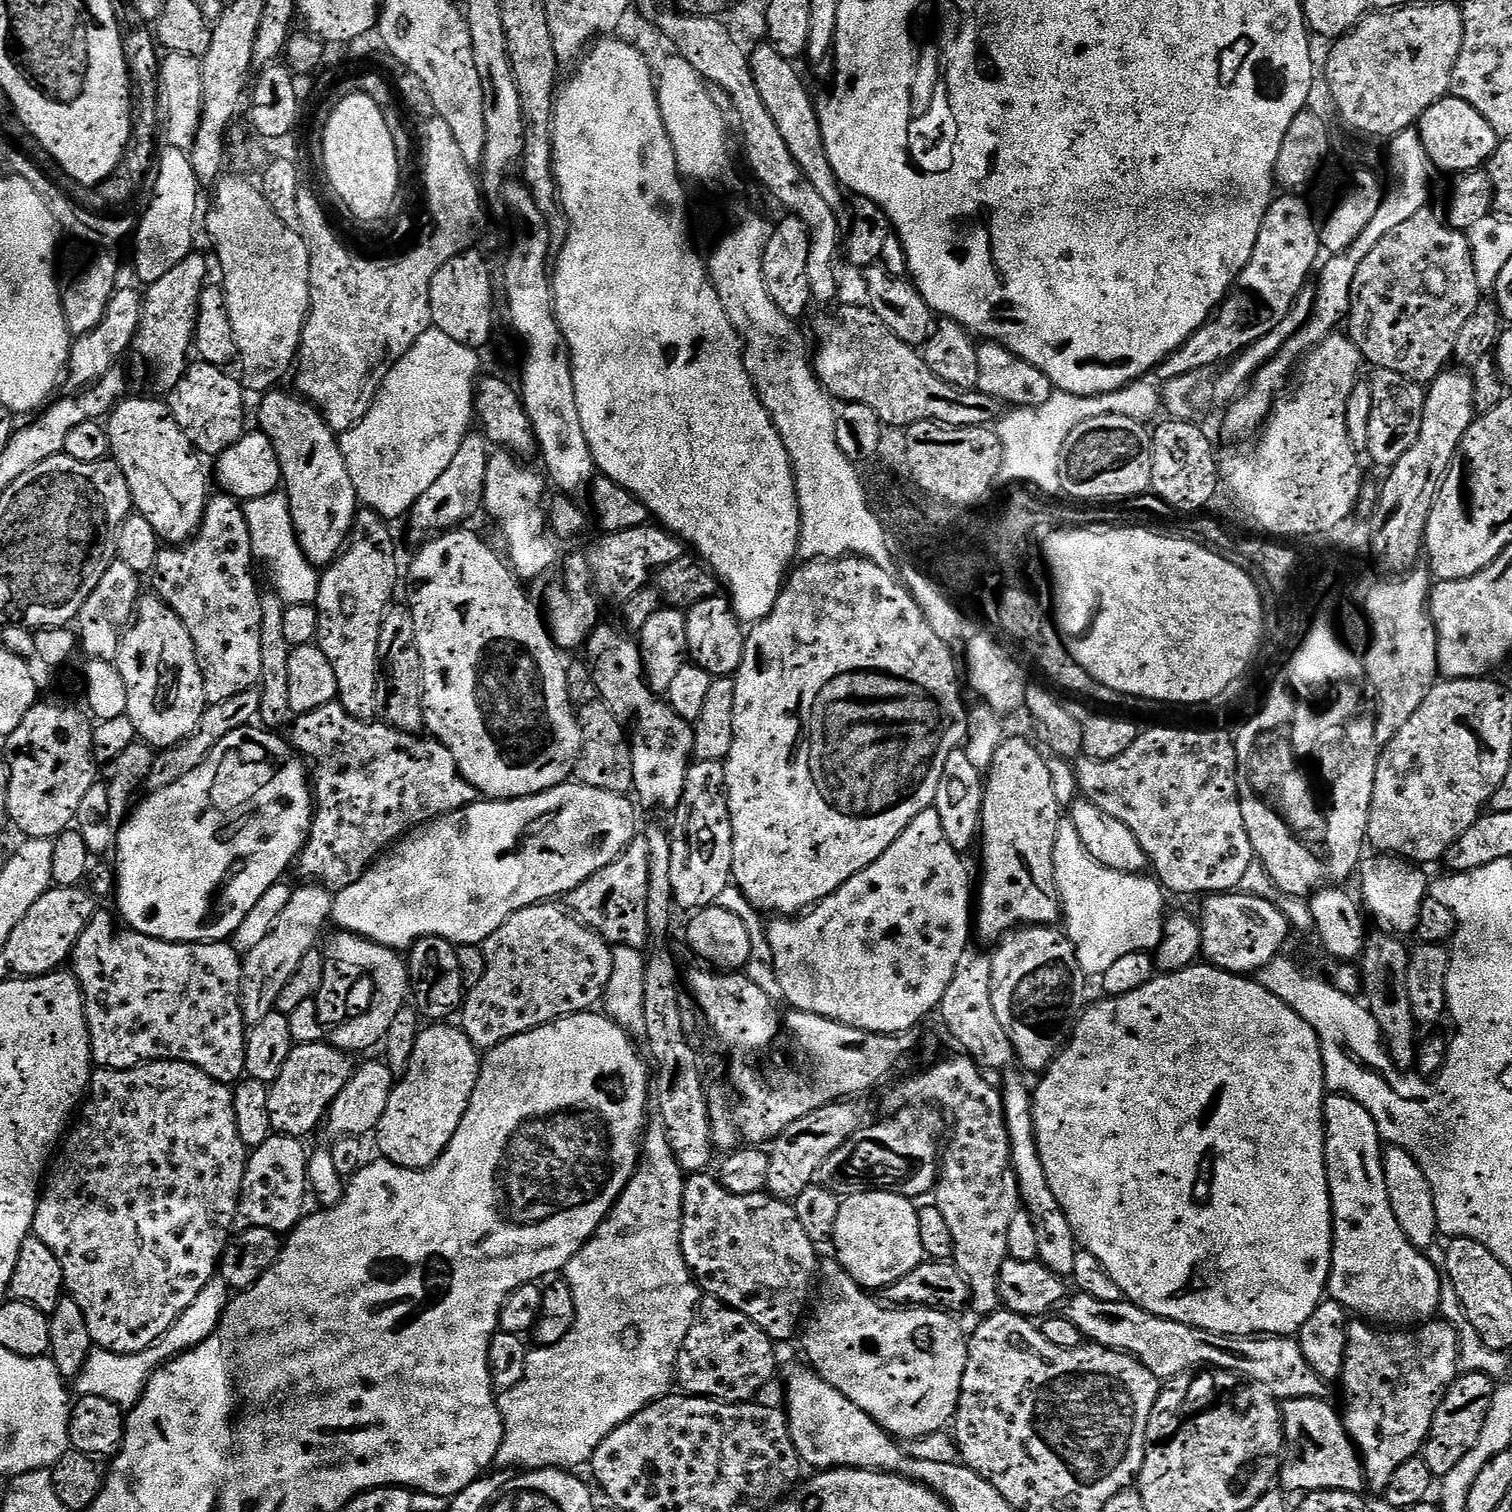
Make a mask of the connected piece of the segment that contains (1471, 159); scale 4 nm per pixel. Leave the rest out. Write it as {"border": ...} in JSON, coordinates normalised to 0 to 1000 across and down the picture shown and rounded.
{"border":[[[960,62],[954,66],[948,67],[943,75],[940,75],[938,80],[940,93],[943,97],[943,102],[946,102],[948,109],[958,115],[964,114],[975,114],[981,112],[989,101],[991,91],[989,87],[972,70],[972,67],[967,67]]]}

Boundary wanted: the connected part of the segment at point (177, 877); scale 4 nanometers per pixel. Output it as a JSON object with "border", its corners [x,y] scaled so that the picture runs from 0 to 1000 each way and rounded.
{"border":[[[165,480],[155,483],[147,488],[140,497],[138,497],[132,508],[108,521],[104,521],[101,526],[91,531],[87,535],[84,542],[79,546],[77,552],[75,567],[79,571],[79,577],[77,579],[77,595],[79,597],[79,605],[82,605],[81,610],[89,616],[104,620],[116,624],[142,624],[150,622],[158,617],[160,610],[171,599],[171,595],[177,589],[188,581],[188,576],[196,571],[201,563],[208,542],[208,521],[205,518],[205,511],[201,509],[202,503],[190,489],[180,489],[181,485],[172,480]]]}

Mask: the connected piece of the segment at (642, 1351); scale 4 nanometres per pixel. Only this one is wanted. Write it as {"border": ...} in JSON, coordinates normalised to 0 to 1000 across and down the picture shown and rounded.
{"border":[[[437,737],[432,737],[428,741],[425,764],[414,787],[408,792],[402,806],[397,809],[394,817],[373,838],[372,844],[378,852],[381,864],[381,874],[377,882],[363,892],[353,891],[349,895],[348,911],[336,921],[330,921],[333,950],[328,962],[329,972],[381,972],[383,968],[388,969],[398,951],[445,917],[447,899],[464,859],[463,850],[452,834],[450,823],[453,780],[443,758],[439,740]]]}

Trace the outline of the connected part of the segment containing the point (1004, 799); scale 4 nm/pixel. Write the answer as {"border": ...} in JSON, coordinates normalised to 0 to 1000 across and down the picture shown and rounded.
{"border":[[[665,489],[661,495],[659,497],[659,501],[656,507],[652,513],[651,522],[651,541],[649,543],[649,558],[651,556],[651,580],[647,582],[647,597],[644,601],[644,614],[648,616],[651,622],[661,622],[665,618],[669,618],[675,612],[698,612],[702,608],[702,597],[698,582],[698,573],[697,563],[698,555],[700,554],[702,540],[701,540],[701,526],[698,524],[698,516],[696,514],[696,508],[690,503],[690,500],[680,489]]]}

